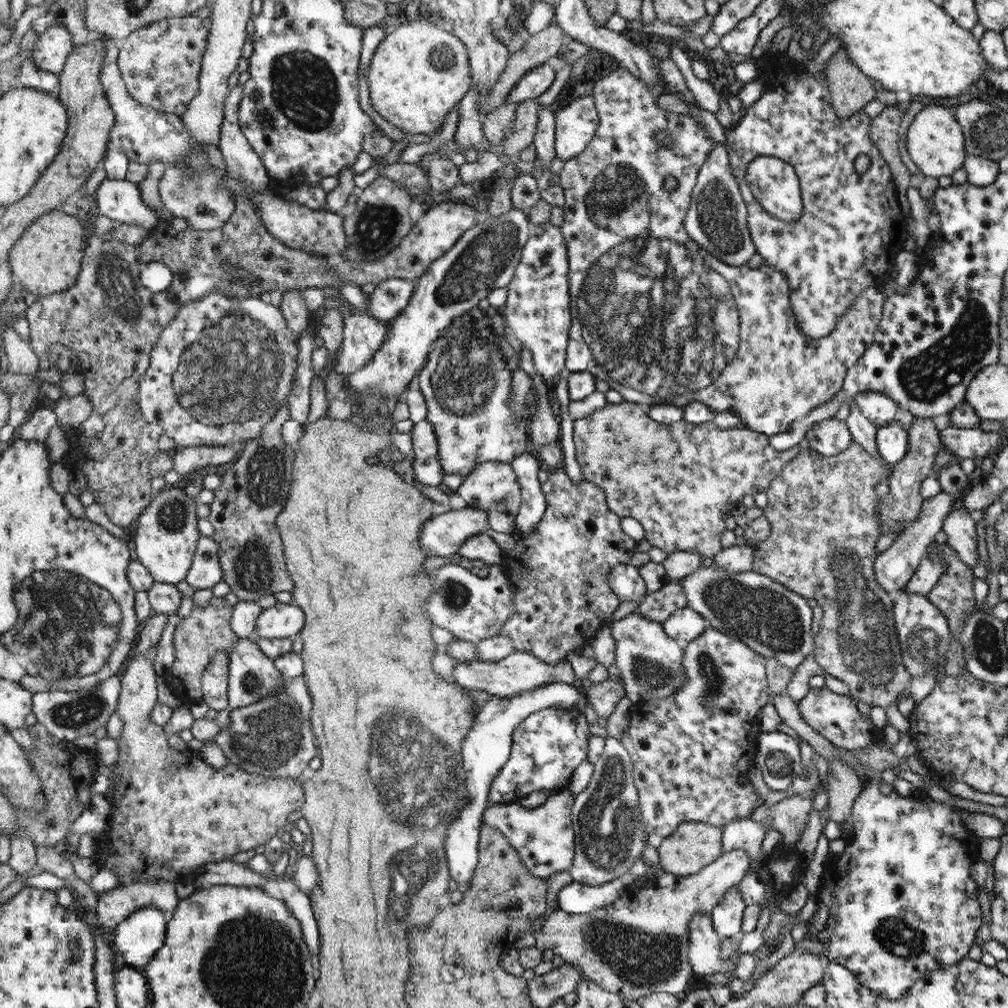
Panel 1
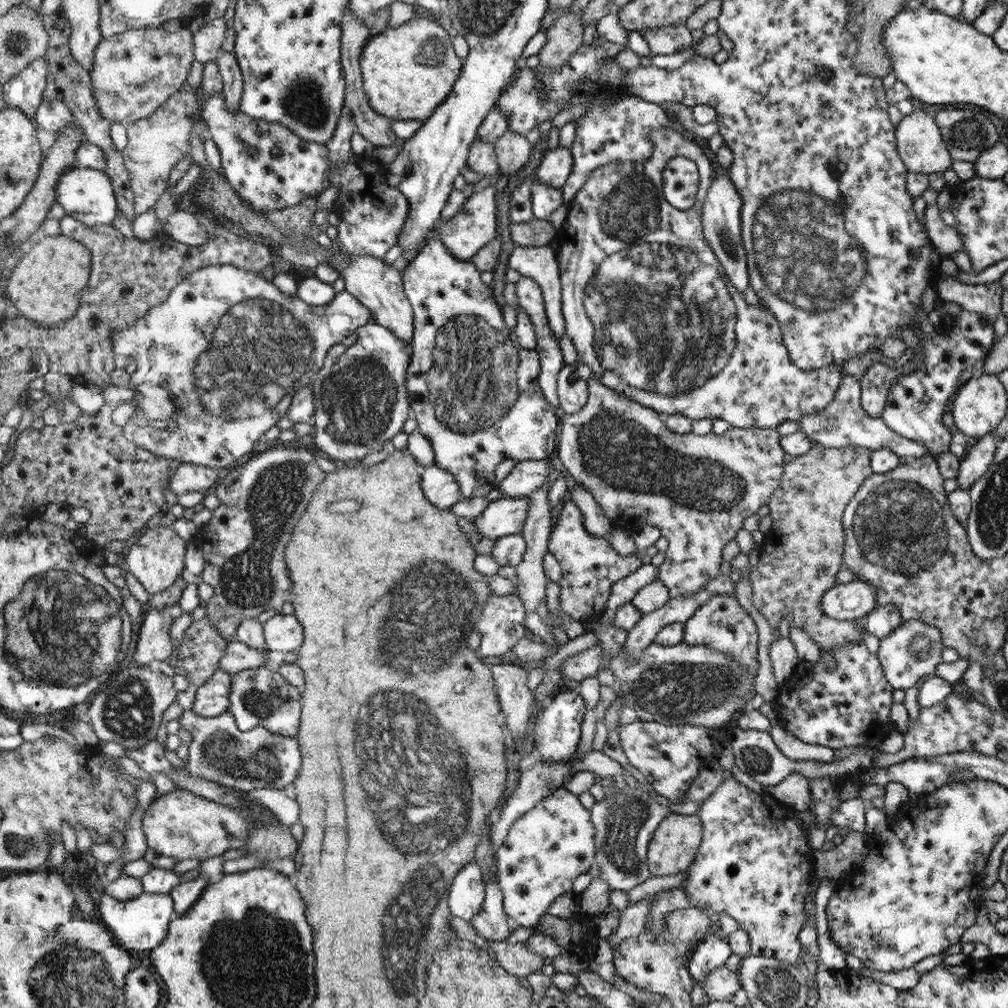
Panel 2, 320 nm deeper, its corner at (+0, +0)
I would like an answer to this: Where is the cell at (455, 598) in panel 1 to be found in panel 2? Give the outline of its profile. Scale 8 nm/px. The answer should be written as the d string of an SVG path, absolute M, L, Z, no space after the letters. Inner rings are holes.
M515 592L508 595L499 596L492 593L485 602L483 612L475 628L481 634L480 652L487 658L500 659L506 656L506 652L511 652L515 644L525 636L527 628L524 625L526 620L526 605Z

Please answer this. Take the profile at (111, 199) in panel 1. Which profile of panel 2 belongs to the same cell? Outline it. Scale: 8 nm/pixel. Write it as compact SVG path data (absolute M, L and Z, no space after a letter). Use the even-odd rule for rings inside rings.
M82 166L68 169L59 182L58 191L58 202L66 210L66 214L90 226L112 225L112 222L119 217L119 198L115 183L106 171Z

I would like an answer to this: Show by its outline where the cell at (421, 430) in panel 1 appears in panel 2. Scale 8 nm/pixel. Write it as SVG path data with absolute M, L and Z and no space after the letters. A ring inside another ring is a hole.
M436 462L425 468L422 487L427 500L440 510L452 510L462 500L460 487L454 476L446 469L438 467Z

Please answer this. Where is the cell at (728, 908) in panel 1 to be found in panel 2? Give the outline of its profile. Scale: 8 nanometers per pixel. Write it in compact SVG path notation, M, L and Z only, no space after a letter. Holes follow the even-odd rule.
M715 935L706 937L698 943L687 964L692 979L702 986L706 975L718 969L718 967L724 967L732 953L734 952L732 952L728 940L720 939Z

